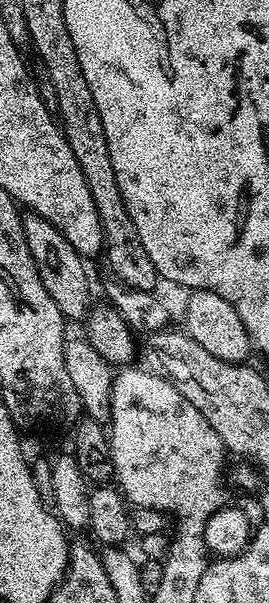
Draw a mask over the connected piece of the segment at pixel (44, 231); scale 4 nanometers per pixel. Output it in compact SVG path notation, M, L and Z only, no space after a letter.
M29 213L22 218L21 224L25 230L25 240L27 249L31 253L31 261L35 261L39 281L43 281L43 289L47 289L51 301L55 301L55 305L59 305L61 314L65 316L66 320L84 320L87 308L90 306L90 304L88 305L89 279L85 276L86 260L74 249L71 241L67 241L67 237L63 237L63 233L59 233L59 229L55 229L55 225L51 225L51 221Z

